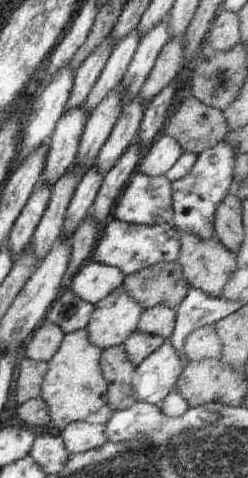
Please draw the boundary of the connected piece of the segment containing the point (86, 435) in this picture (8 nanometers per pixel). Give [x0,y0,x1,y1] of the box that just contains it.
[61,421,106,455]

